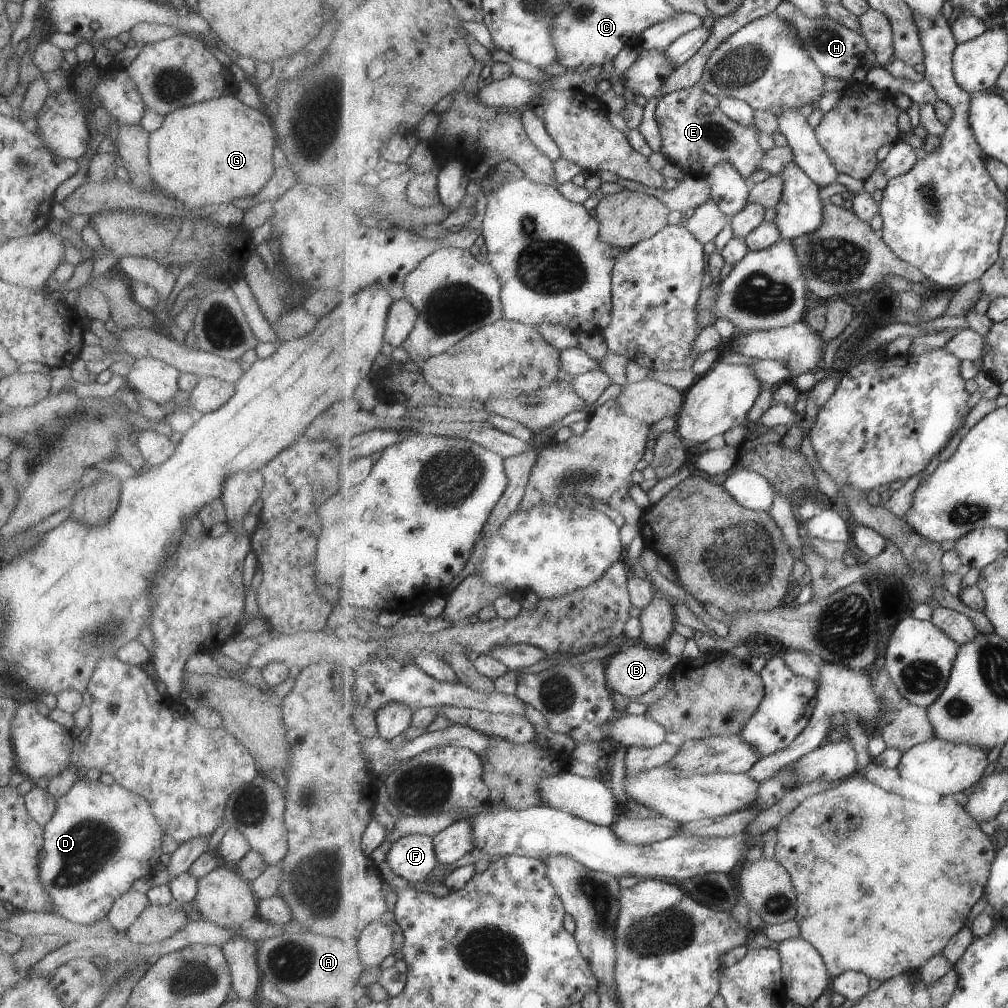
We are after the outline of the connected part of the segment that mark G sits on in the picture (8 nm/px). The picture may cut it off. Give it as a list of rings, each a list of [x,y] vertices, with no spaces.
[[[220,95],[207,101],[183,106],[165,116],[162,126],[149,132],[149,163],[157,188],[190,208],[232,203],[236,198],[257,195],[274,174],[273,154],[277,134],[271,117],[256,105],[243,103],[239,95]]]

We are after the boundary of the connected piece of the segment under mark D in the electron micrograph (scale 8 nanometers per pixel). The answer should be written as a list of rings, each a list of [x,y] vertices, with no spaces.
[[[78,780],[68,794],[56,799],[56,811],[45,825],[44,845],[38,854],[38,880],[50,898],[54,913],[80,926],[90,926],[108,915],[116,898],[132,889],[136,880],[160,868],[164,833],[150,804],[118,784],[106,786],[100,780]]]

